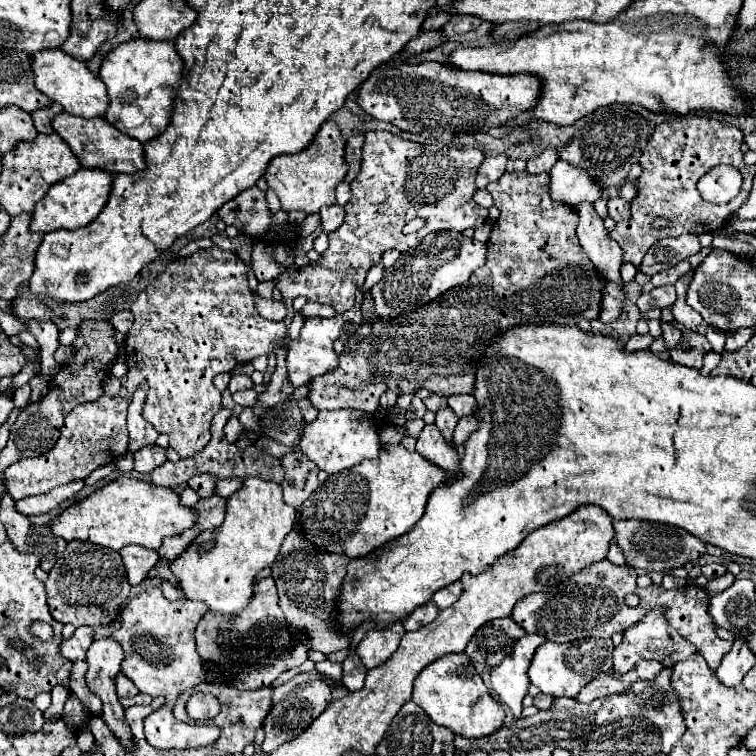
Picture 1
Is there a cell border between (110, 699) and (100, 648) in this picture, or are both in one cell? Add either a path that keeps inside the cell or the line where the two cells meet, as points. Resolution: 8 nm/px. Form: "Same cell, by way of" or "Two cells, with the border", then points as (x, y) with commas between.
Same cell, by way of (104, 680), (107, 669), (101, 663)

